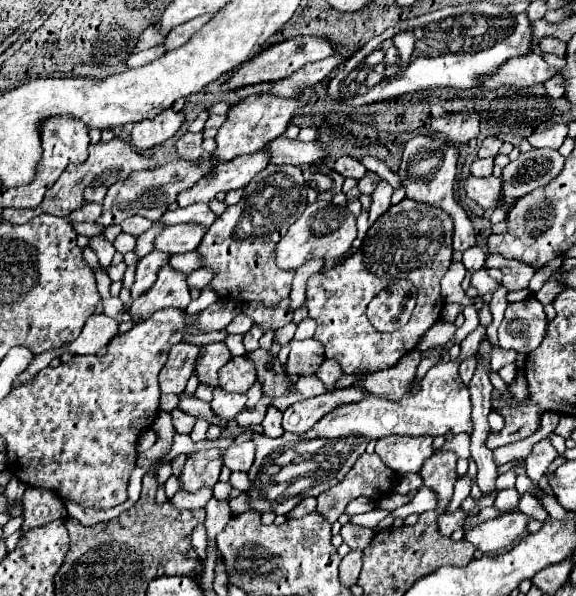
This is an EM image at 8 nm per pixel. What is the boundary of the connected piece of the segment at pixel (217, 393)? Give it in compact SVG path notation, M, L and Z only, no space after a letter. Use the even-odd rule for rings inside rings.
M213 389L211 409L223 421L233 421L245 409L248 398L246 394L223 393L223 389Z

